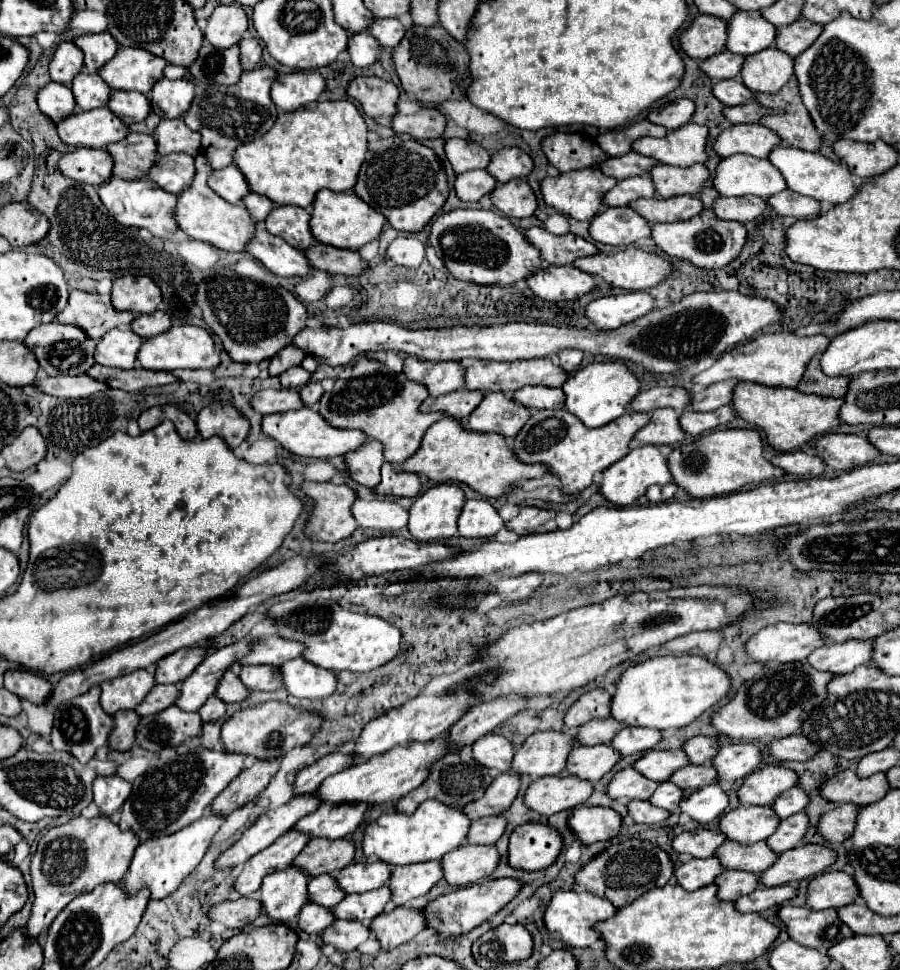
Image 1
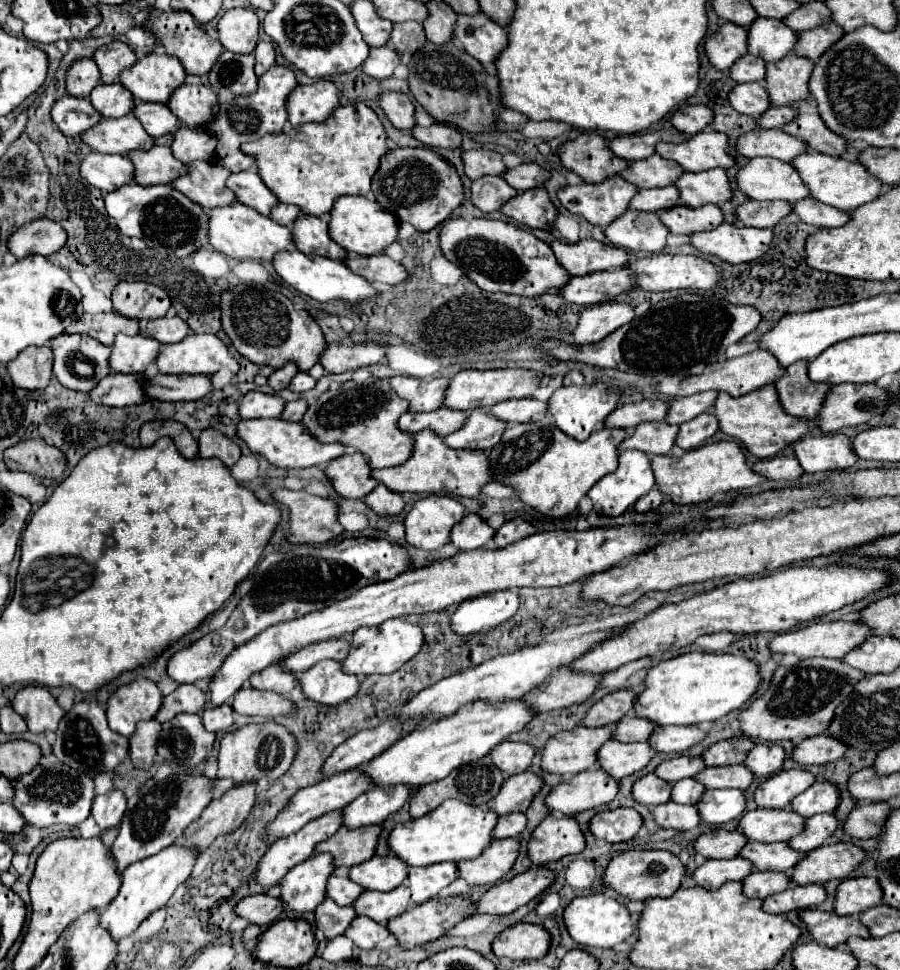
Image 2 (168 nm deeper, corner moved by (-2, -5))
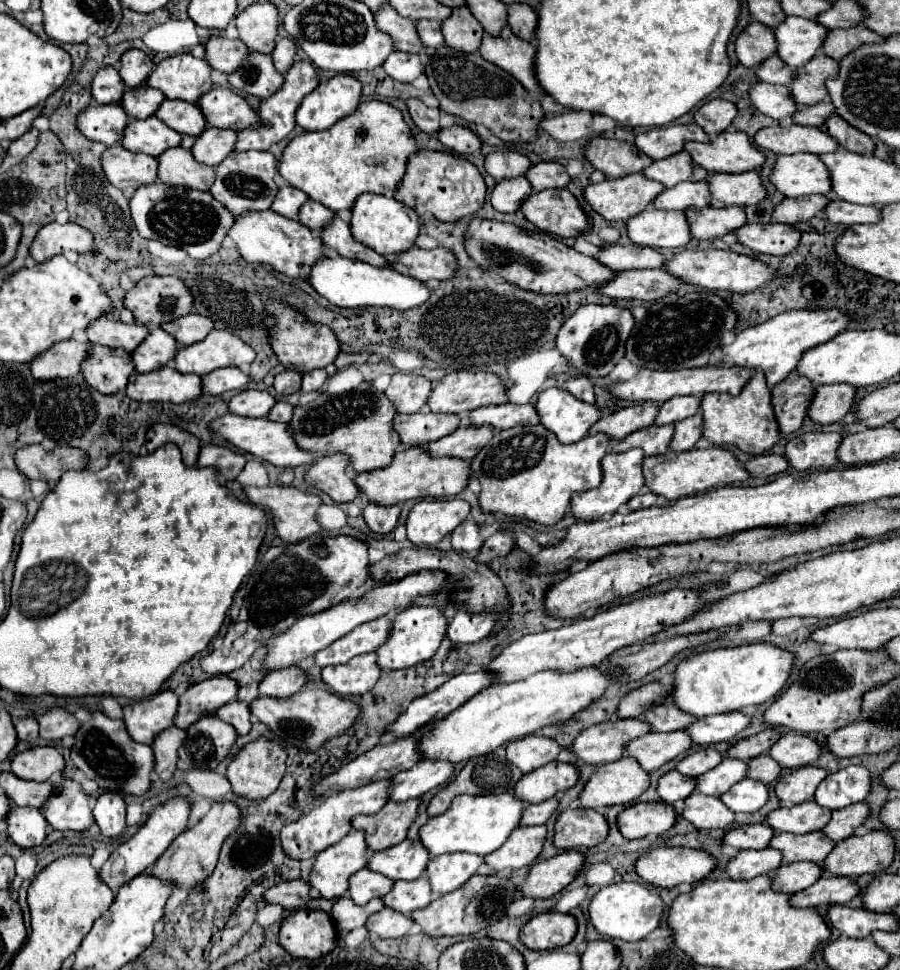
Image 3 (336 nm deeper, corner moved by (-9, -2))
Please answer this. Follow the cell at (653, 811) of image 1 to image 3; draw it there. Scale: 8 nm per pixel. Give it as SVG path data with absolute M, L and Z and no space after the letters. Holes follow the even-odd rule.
M699 791L685 799L683 817L697 829L729 829L735 821L735 813L719 797L709 797Z

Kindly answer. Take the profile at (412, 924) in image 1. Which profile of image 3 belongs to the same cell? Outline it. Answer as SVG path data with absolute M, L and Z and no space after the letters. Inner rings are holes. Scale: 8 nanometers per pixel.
M473 875L459 891L451 891L441 895L433 903L423 909L413 911L415 923L423 927L423 933L429 937L443 937L443 935L473 935L481 929L487 929L491 923L497 923L505 909L519 897L519 889L511 883L509 877L503 875Z

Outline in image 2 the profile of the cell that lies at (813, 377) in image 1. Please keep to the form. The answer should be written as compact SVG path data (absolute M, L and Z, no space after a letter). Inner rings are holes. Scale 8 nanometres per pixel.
M808 360L788 366L786 374L776 382L776 388L784 410L802 418L816 418L820 406L824 406L824 394L830 390L830 386L808 378Z

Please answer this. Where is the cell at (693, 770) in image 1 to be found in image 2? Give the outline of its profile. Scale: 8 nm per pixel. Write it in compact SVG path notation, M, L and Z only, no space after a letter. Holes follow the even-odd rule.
M742 764L720 766L720 768L704 768L694 778L700 780L702 786L706 786L706 788L738 788L738 790L746 790L754 782L752 772L748 768L744 768Z

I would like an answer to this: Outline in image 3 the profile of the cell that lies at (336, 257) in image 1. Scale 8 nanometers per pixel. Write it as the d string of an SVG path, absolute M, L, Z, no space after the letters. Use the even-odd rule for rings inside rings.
M435 247L429 251L409 249L409 251L393 257L389 267L403 275L421 279L421 281L431 281L431 279L447 281L447 279L455 277L455 273L457 273L455 255L443 247Z

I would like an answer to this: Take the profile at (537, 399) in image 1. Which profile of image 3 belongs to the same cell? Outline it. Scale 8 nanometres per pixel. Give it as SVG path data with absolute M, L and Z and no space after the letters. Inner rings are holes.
M503 403L503 405L491 405L491 407L481 407L475 411L469 411L467 417L469 425L473 427L483 427L489 425L493 429L511 429L517 425L537 425L539 415L533 405L513 405L513 403Z

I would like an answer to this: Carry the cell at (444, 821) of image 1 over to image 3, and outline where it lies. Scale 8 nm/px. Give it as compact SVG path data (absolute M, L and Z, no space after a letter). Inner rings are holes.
M501 793L501 795L459 795L455 797L451 811L431 817L427 825L421 827L421 843L429 849L431 855L443 855L443 853L457 853L467 851L475 855L489 855L495 849L499 849L513 829L519 827L521 813L525 803L515 797L513 793Z

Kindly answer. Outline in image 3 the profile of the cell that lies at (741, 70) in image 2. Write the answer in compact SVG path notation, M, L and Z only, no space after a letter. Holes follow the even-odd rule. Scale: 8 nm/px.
M773 55L769 57L767 61L763 61L759 67L757 67L757 77L765 83L775 83L775 85L791 85L793 79L795 79L795 73L793 69L789 69L781 59L779 55Z

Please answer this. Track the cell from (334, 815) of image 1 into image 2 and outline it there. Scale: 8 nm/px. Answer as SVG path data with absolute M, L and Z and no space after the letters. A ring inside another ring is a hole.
M390 786L390 788L370 788L344 806L342 826L344 828L360 828L382 824L390 814L398 812L410 798L408 786Z

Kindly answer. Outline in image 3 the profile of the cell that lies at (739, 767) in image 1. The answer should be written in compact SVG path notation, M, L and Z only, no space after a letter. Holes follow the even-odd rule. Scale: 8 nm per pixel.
M785 733L769 751L769 755L785 769L795 769L795 767L803 767L809 765L813 761L819 759L823 747L807 737L807 735L799 735L799 733Z

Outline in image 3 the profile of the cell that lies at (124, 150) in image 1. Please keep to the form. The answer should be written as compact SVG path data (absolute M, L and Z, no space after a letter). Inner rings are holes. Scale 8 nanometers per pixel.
M183 147L167 149L159 159L159 179L165 185L181 185L197 191L209 191L215 181L215 169L197 163L191 151Z

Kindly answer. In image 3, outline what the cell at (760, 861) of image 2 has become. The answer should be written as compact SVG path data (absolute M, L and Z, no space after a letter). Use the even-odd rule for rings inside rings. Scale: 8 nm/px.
M823 831L807 835L777 833L771 841L771 847L783 853L783 863L793 863L793 861L823 863L825 857L835 847L835 841L831 841Z

